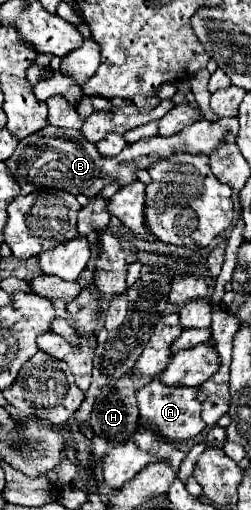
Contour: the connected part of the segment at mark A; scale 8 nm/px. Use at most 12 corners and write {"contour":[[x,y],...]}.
{"contour":[[139,388],[141,424],[163,440],[205,428],[197,388]]}

